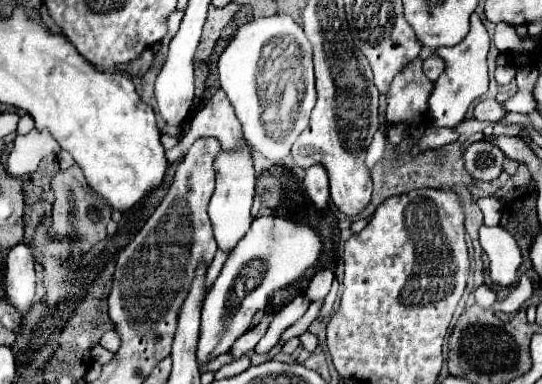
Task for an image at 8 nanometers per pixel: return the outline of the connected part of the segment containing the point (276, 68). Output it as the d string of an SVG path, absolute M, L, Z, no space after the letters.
M283 16L269 18L253 18L243 24L229 46L223 50L217 62L221 90L227 94L241 126L247 142L255 150L263 150L265 158L281 160L289 156L293 142L309 124L309 114L315 106L315 78L313 78L313 60L311 60L311 44L305 38L303 28L297 22L287 22Z

